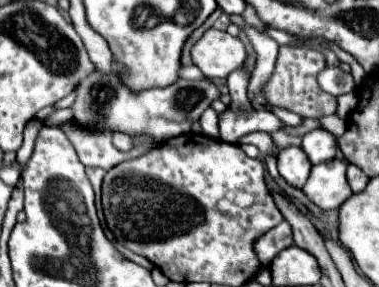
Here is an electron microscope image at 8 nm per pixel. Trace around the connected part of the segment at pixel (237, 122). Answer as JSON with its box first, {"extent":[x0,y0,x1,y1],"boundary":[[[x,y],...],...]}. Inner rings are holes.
{"extent":[219,69,283,143],"boundary":[[[239,69],[227,77],[231,103],[219,115],[219,133],[221,139],[227,143],[237,143],[251,131],[271,133],[283,127],[283,123],[269,111],[257,111],[251,107],[251,101],[247,99],[249,77],[251,73],[247,73],[245,69]]]}

